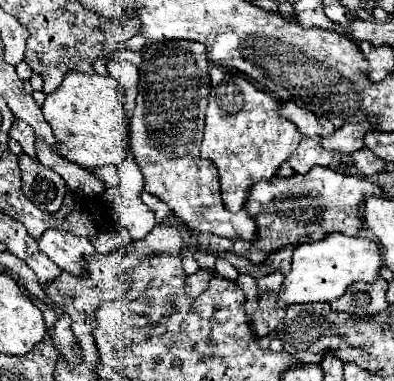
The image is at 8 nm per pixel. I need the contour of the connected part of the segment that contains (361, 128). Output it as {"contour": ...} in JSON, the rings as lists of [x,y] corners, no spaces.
{"contour":[[[362,120],[356,124],[344,124],[330,136],[320,138],[320,146],[330,152],[340,152],[340,154],[352,154],[360,148],[364,148],[364,134],[372,130],[372,120]]]}

